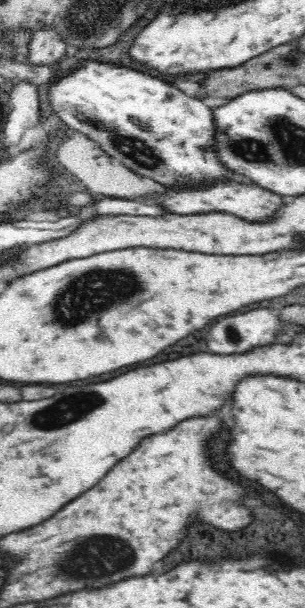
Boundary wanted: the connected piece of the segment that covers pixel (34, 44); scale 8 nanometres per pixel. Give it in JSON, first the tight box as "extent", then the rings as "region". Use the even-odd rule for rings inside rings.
{"extent":[27,30,66,66],"region":[[[54,30],[34,33],[27,43],[28,66],[48,66],[58,63],[65,54],[66,45]]]}

